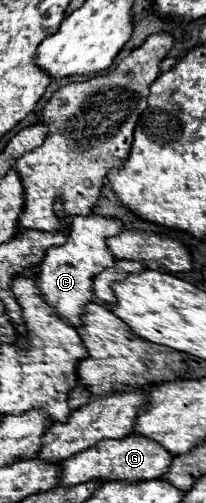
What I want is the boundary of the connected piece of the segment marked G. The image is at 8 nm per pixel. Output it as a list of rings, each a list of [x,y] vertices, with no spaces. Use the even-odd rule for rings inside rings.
[[[130,433],[126,437],[122,437],[120,441],[116,439],[104,439],[100,443],[96,443],[90,449],[84,449],[72,457],[68,457],[66,461],[62,461],[62,477],[60,477],[60,485],[76,485],[76,483],[84,483],[84,481],[92,481],[92,479],[100,479],[100,481],[142,481],[142,479],[158,479],[162,477],[168,467],[172,463],[172,453],[164,451],[156,441],[138,435],[138,433]]]

